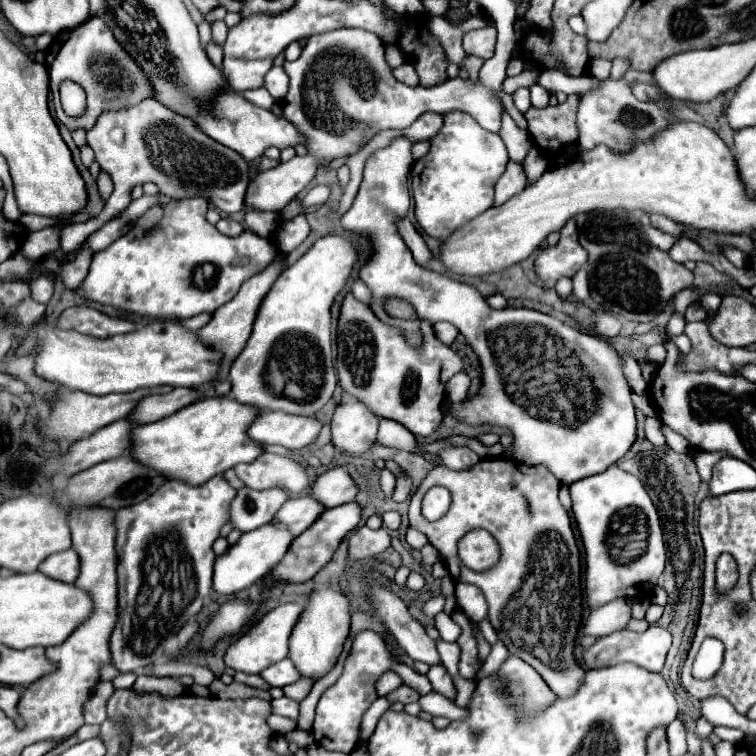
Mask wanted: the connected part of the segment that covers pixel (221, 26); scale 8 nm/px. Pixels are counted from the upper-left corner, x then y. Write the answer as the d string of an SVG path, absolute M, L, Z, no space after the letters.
M217 20L217 22L213 22L211 24L211 30L213 30L213 40L217 42L217 44L223 44L225 42L225 38L227 38L227 24L223 22L223 20Z

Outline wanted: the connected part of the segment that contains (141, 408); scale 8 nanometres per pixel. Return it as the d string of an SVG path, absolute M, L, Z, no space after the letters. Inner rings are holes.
M173 388L169 394L151 394L145 400L139 400L131 414L127 416L133 424L147 424L157 422L163 416L177 412L179 408L197 400L197 394L191 388Z

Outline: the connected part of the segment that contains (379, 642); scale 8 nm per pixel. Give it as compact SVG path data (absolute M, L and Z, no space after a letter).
M363 630L355 636L351 654L345 658L345 668L343 674L339 676L339 680L329 686L317 704L317 714L315 714L315 724L311 728L315 740L319 740L318 744L327 750L343 752L350 754L357 744L357 734L359 734L359 726L361 726L361 718L365 714L365 710L377 700L377 692L375 692L375 682L377 678L387 672L387 670L395 670L403 684L417 690L421 696L429 694L433 690L431 682L427 676L417 674L413 668L397 664L391 660L385 642L379 634L371 632L371 630Z

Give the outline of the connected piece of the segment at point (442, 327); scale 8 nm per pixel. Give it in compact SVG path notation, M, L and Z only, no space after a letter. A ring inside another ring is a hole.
M437 322L433 328L435 328L437 338L439 338L441 342L447 342L449 346L453 344L453 340L455 340L457 334L459 334L459 330L457 330L453 324L449 324L449 322Z

